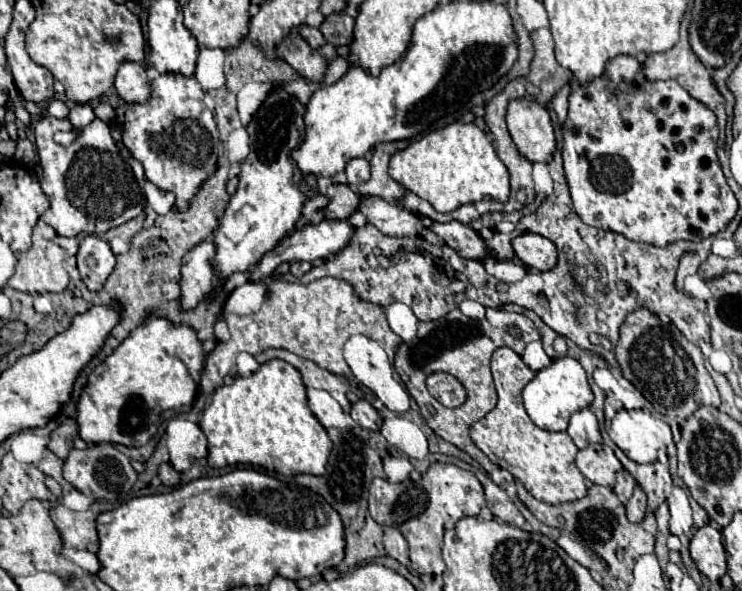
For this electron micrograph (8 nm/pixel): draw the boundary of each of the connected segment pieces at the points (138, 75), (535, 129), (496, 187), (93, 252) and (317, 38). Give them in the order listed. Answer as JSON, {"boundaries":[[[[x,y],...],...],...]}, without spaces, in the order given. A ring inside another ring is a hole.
{"boundaries":[[[[136,62],[120,64],[114,80],[116,94],[128,104],[144,104],[148,96],[148,82],[146,82],[146,68]]],[[[512,100],[508,108],[508,128],[528,162],[548,164],[556,152],[556,136],[550,114],[534,100]]],[[[454,122],[446,128],[428,131],[420,140],[411,141],[406,150],[392,156],[390,176],[406,190],[428,200],[442,214],[484,198],[498,202],[506,202],[510,198],[508,168],[498,158],[488,136],[476,124]]],[[[96,234],[86,236],[80,242],[80,250],[76,254],[78,258],[78,270],[82,276],[82,282],[88,286],[88,290],[102,290],[106,278],[112,274],[116,256],[106,240],[102,240]]],[[[300,26],[300,34],[304,36],[304,40],[312,46],[312,48],[320,48],[326,44],[324,34],[318,28],[310,28],[310,26]]]]}

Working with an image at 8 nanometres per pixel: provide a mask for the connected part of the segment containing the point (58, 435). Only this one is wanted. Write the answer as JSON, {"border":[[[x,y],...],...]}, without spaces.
{"border":[[[68,418],[64,424],[60,424],[60,426],[52,432],[48,448],[50,448],[56,456],[60,456],[60,458],[64,460],[64,458],[68,456],[68,452],[72,450],[72,446],[74,446],[76,434],[78,434],[78,424],[76,424],[74,418]]]}

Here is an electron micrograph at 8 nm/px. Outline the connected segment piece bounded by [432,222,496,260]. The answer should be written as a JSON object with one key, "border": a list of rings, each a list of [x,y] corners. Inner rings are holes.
{"border":[[[434,222],[432,230],[450,248],[454,248],[462,258],[470,258],[470,260],[496,258],[496,252],[492,248],[488,248],[488,244],[484,242],[484,238],[478,232],[474,232],[468,224],[460,224],[460,222],[440,224],[440,222]]]}

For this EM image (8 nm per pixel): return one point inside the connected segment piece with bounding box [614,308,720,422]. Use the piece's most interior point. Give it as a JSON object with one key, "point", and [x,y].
{"point":[669,370]}

